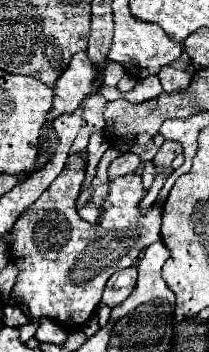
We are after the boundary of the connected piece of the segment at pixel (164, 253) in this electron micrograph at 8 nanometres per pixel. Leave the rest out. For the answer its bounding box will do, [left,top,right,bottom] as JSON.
[115,241,175,311]

